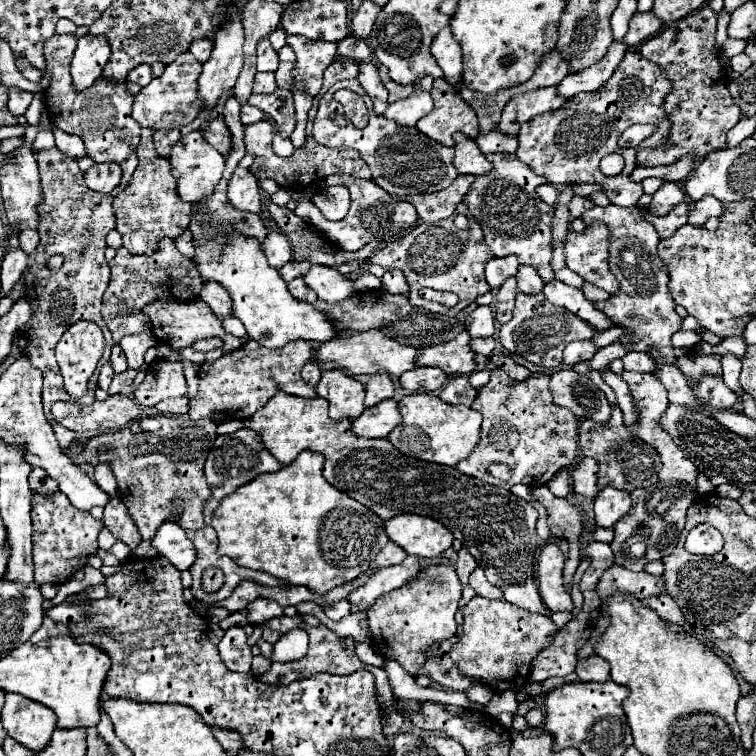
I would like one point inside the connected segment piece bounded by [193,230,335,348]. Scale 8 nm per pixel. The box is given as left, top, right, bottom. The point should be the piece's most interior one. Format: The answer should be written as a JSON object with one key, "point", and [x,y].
{"point":[271,316]}

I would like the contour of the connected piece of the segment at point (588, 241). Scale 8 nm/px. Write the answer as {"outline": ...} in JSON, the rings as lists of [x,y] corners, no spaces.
{"outline":[[[605,224],[585,228],[581,234],[569,232],[565,240],[565,254],[567,268],[577,272],[585,282],[603,288],[613,296],[619,292],[619,284],[609,270],[607,240],[609,230],[605,228]]]}

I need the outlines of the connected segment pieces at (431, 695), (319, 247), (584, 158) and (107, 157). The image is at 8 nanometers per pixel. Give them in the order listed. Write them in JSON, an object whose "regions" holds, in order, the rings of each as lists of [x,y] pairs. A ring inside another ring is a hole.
{"regions":[[[[385,658],[385,672],[387,672],[387,678],[389,678],[389,686],[393,690],[393,696],[397,700],[401,700],[401,698],[433,700],[433,702],[441,702],[441,704],[463,706],[463,708],[475,710],[475,712],[485,712],[485,706],[471,704],[471,700],[465,698],[465,692],[449,692],[449,690],[439,690],[439,688],[417,686],[415,678],[411,674],[407,674],[395,660]]],[[[269,204],[269,212],[271,212],[271,218],[277,222],[279,230],[287,236],[289,244],[291,244],[291,250],[293,250],[293,262],[301,262],[301,260],[307,260],[311,264],[323,264],[323,266],[333,266],[333,268],[339,268],[343,274],[351,274],[355,268],[363,264],[369,259],[369,256],[384,246],[381,240],[375,240],[375,242],[369,242],[367,246],[363,246],[361,250],[357,252],[345,252],[341,250],[339,246],[335,246],[329,238],[325,238],[323,232],[319,232],[317,228],[313,228],[311,224],[305,224],[301,218],[297,218],[289,208],[285,206],[277,206],[277,204]]],[[[629,50],[613,72],[611,80],[599,90],[575,96],[573,100],[567,100],[557,112],[545,112],[545,116],[535,116],[529,120],[529,124],[525,124],[517,136],[519,148],[515,154],[535,174],[547,178],[551,184],[601,184],[611,204],[635,206],[643,194],[641,184],[629,182],[629,174],[635,168],[637,150],[621,148],[619,138],[623,130],[633,124],[655,124],[657,130],[641,142],[641,148],[655,148],[661,144],[661,140],[665,140],[669,134],[669,122],[665,120],[665,112],[661,108],[669,88],[671,84],[657,64],[643,58],[637,50]],[[611,152],[617,152],[625,158],[625,168],[617,176],[605,176],[599,170],[601,158]]],[[[55,34],[53,38],[45,42],[47,70],[53,72],[51,84],[43,92],[49,118],[57,128],[65,130],[67,134],[79,136],[85,142],[87,156],[91,156],[95,162],[117,162],[119,164],[125,158],[129,158],[139,144],[141,126],[131,118],[133,96],[125,90],[123,84],[107,82],[105,78],[99,78],[85,92],[73,92],[69,64],[71,64],[75,46],[77,46],[77,38],[73,34],[63,34],[63,36]]]]}

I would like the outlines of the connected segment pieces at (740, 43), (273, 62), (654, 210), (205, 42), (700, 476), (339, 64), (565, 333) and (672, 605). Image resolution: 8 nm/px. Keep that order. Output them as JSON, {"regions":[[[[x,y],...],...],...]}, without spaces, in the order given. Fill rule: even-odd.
{"regions":[[[[727,38],[727,42],[723,44],[723,54],[733,58],[735,54],[741,54],[745,50],[747,42],[745,40],[733,40],[733,38]]],[[[261,40],[257,44],[257,70],[259,72],[275,72],[277,70],[277,52],[271,48],[269,40]]],[[[663,182],[663,186],[653,194],[649,212],[655,216],[663,216],[663,212],[669,212],[669,208],[673,208],[673,204],[679,204],[683,198],[685,194],[675,182]]],[[[203,38],[203,40],[193,40],[193,44],[189,46],[189,52],[191,52],[191,54],[197,58],[197,62],[201,62],[201,64],[209,58],[211,50],[213,50],[213,42],[211,42],[209,38]]],[[[697,472],[697,492],[699,494],[713,494],[715,486],[709,482],[709,478],[705,476],[705,472]]],[[[333,60],[333,64],[325,70],[323,88],[329,88],[329,84],[335,84],[337,80],[355,78],[357,74],[359,74],[359,66],[353,60]]],[[[517,294],[513,318],[499,328],[499,342],[509,354],[519,354],[525,360],[543,366],[545,370],[559,368],[563,364],[563,350],[573,340],[589,340],[595,336],[595,328],[569,312],[563,306],[555,306],[539,294]]],[[[663,594],[663,596],[655,596],[655,598],[649,598],[645,602],[651,610],[655,610],[661,618],[673,622],[673,624],[679,624],[683,622],[683,616],[681,616],[681,608],[677,606],[677,602],[669,596],[669,594]]]]}

